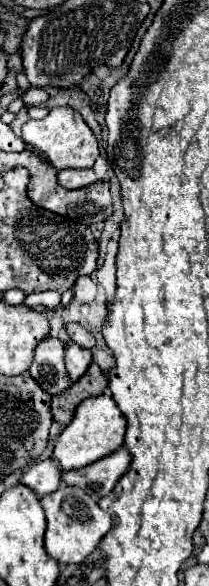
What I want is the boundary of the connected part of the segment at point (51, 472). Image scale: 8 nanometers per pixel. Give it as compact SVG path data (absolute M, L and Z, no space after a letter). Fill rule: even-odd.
M54 459L36 461L20 479L20 483L28 485L32 491L36 491L40 497L52 493L58 489L62 479L62 471L58 469Z

